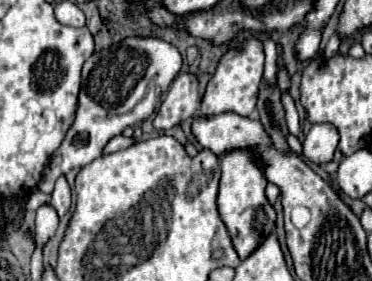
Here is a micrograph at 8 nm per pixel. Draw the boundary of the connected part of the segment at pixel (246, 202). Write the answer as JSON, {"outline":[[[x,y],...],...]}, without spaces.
{"outline":[[[238,148],[238,152],[222,154],[220,170],[222,178],[218,192],[218,212],[230,232],[238,256],[246,258],[274,230],[276,212],[264,194],[268,180],[262,172],[262,164],[258,164],[258,156],[254,156],[254,148]]]}

